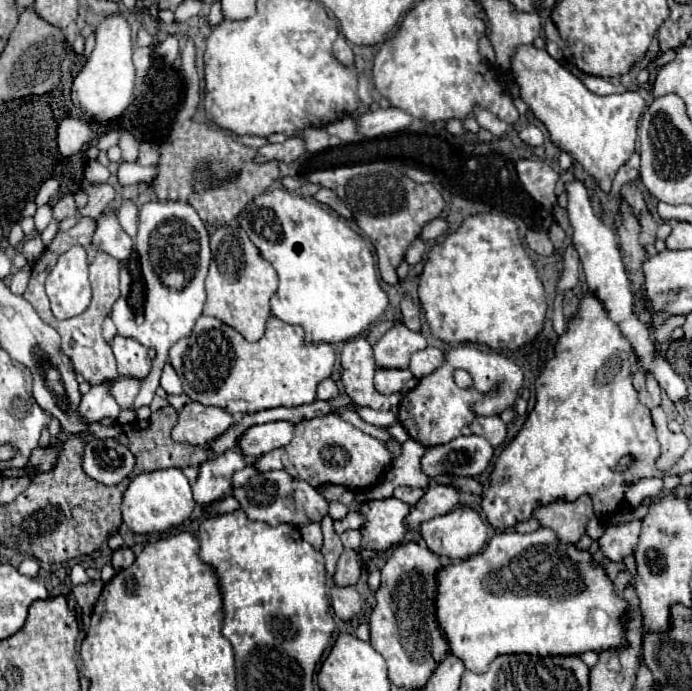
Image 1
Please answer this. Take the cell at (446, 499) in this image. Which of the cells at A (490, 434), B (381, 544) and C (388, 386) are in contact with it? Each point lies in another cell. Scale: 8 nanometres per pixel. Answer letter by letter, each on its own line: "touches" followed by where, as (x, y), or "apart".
A: apart
B: touches (405, 518)
C: apart

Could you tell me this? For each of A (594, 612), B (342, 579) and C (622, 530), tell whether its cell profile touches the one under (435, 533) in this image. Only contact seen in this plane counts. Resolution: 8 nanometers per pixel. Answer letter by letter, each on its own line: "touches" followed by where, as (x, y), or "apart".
A: touches (474, 553)
B: apart
C: apart

